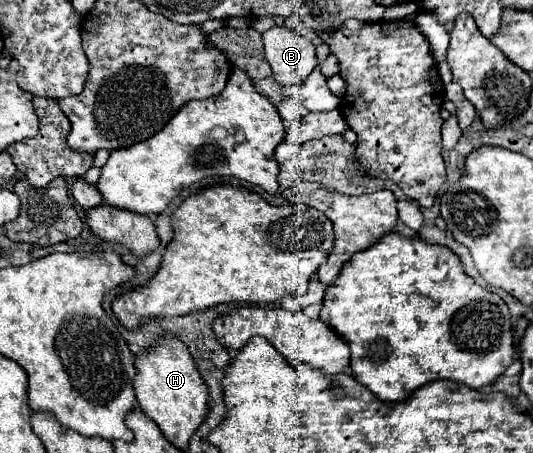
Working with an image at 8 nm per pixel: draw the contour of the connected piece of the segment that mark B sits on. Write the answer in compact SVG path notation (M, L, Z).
M273 26L263 32L265 58L281 86L295 86L305 80L319 64L311 40L299 36L287 26Z

